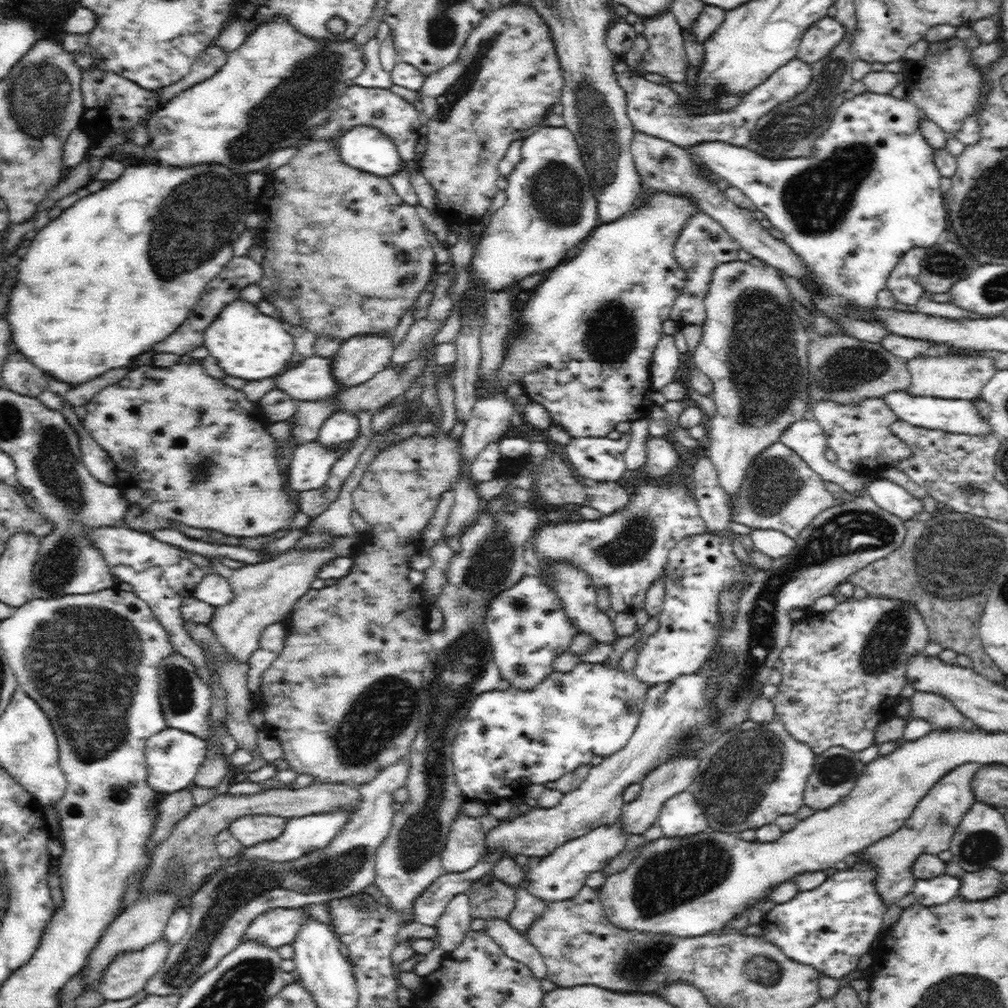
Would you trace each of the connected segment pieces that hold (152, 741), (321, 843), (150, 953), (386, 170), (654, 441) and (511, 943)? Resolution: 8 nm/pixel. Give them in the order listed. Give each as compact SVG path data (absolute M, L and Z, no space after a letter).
M166 727L147 738L145 757L147 783L150 788L165 797L176 792L176 790L190 787L193 784L198 767L202 764L202 761L205 761L208 749L206 740L177 728Z
M332 809L323 813L309 814L306 817L286 819L284 832L282 832L278 838L260 842L260 844L256 846L244 847L240 858L244 858L245 860L268 860L274 862L298 860L298 858L302 858L302 856L305 856L307 853L328 846L336 834L350 822L353 813L352 811L348 811L348 809Z
M162 936L143 949L118 953L103 970L100 982L96 986L97 991L105 1000L126 1000L136 995L144 988L146 981L164 966L170 947L170 943Z
M356 126L336 138L342 162L356 170L388 177L403 170L405 163L398 153L398 147L390 137L386 137L378 128L372 126Z
M649 435L646 440L646 462L640 468L640 474L648 474L648 479L668 476L674 466L678 466L680 454L676 447L664 437Z
M488 918L485 931L510 958L525 964L534 978L547 978L543 956L533 944L530 944L525 935L512 928L506 919Z

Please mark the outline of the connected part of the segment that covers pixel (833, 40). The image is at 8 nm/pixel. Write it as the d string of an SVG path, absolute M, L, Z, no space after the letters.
M835 17L821 18L804 33L797 50L797 58L812 65L830 54L830 50L834 50L834 46L842 41L844 36L845 28Z

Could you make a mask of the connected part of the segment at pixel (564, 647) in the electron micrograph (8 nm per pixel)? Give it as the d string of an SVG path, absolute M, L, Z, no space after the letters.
M540 577L522 578L515 586L493 598L487 608L485 626L494 662L501 678L515 689L533 689L553 673L552 662L559 654L570 651L573 638L580 634L576 625L566 617L562 598L544 585Z

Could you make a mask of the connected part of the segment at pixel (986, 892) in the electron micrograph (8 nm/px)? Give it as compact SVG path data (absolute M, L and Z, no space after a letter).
M993 868L965 873L961 878L958 895L970 901L992 898L1000 891L998 885L1001 883L1000 878L1003 874L1004 872L998 872Z

